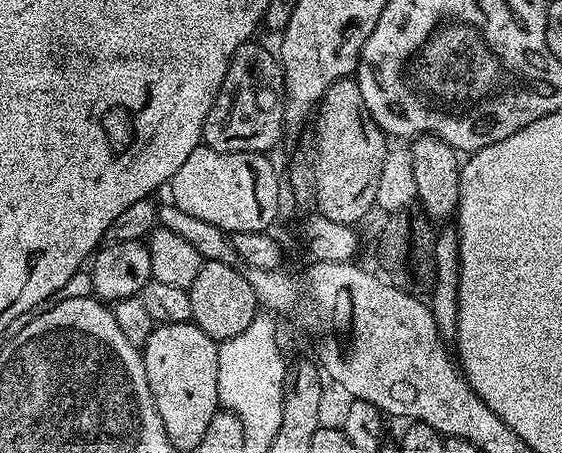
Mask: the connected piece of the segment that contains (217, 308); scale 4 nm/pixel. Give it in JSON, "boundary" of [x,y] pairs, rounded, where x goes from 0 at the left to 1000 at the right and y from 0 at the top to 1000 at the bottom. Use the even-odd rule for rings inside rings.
{"boundary":[[[363,576],[358,600],[351,600],[351,618],[343,618],[333,651],[340,673],[340,709],[384,759],[415,742],[429,742],[429,733],[450,715],[464,684],[450,645],[450,627],[443,627],[438,603],[423,585],[409,587],[399,578]]]}

